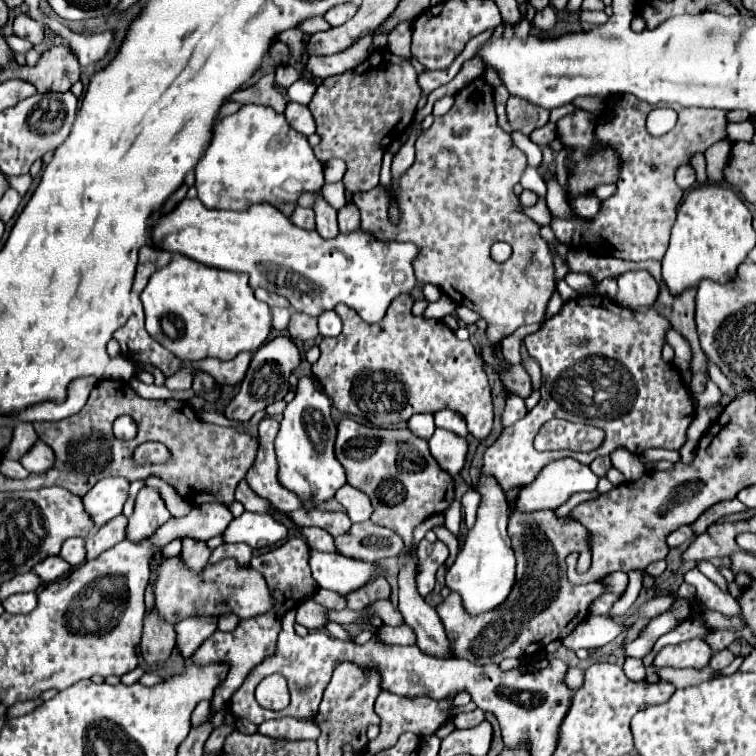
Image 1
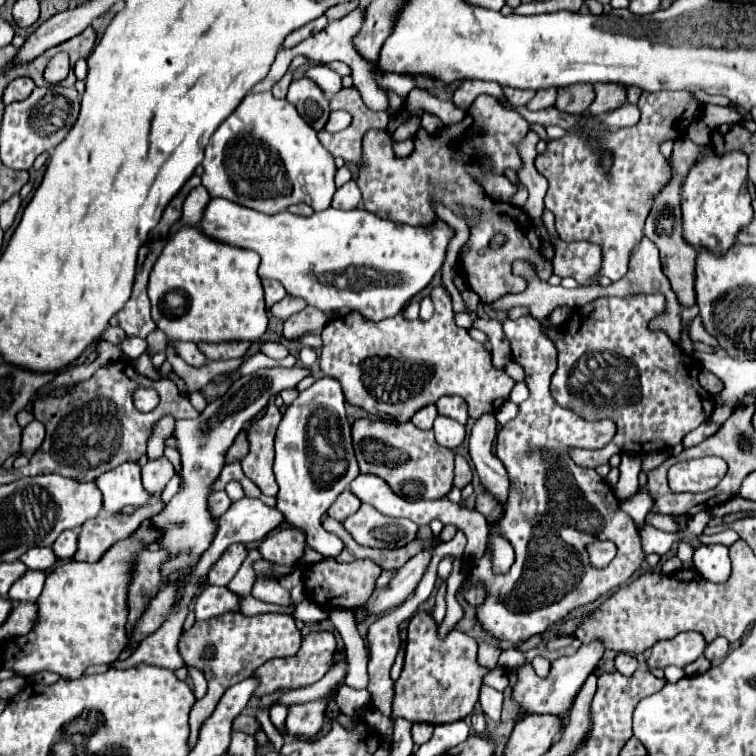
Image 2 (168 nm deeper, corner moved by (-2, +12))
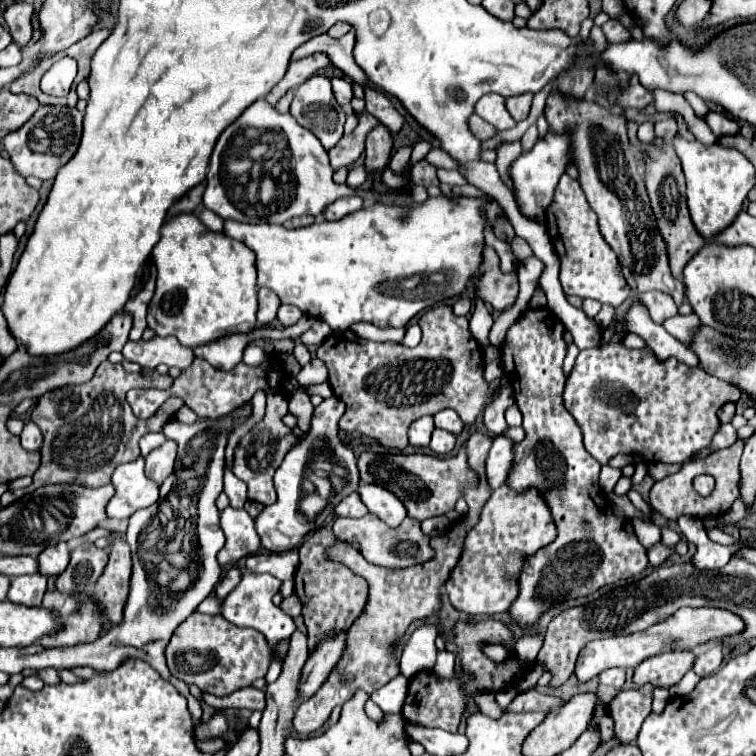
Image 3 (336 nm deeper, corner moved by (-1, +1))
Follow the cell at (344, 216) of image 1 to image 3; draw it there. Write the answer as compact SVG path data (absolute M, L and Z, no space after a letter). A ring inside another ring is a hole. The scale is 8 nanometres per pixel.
M350 195L350 197L342 197L342 199L336 199L334 203L330 203L324 211L324 219L328 221L338 221L340 217L346 217L358 209L364 207L364 201L362 197L358 195Z

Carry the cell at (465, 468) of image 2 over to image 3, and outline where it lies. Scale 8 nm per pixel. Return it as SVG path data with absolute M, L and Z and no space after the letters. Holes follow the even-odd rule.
M486 433L470 435L470 439L466 443L466 455L468 455L468 467L478 475L478 485L466 487L462 491L462 497L466 499L466 503L470 507L468 515L466 515L466 523L462 519L460 523L450 527L450 535L446 533L446 535L432 539L430 547L434 549L434 557L428 563L420 563L420 565L412 565L412 567L404 567L404 569L386 569L386 567L368 563L356 551L356 547L352 547L348 543L334 543L332 547L328 547L327 558L329 560L346 565L352 573L362 575L368 581L370 599L368 599L368 607L364 609L364 615L360 615L360 619L356 619L356 623L348 631L348 643L346 643L344 657L338 661L338 665L328 675L324 685L308 701L298 705L294 721L292 721L294 731L298 735L306 737L306 735L318 731L328 721L332 709L336 705L342 705L344 701L348 701L356 689L364 689L370 695L398 675L398 661L394 661L392 645L404 635L406 627L412 621L426 619L440 609L438 591L446 583L448 575L452 573L452 567L456 567L460 553L462 553L462 541L464 541L466 533L476 525L480 507L482 507L482 503L486 503L486 499L490 495L490 489L486 485L486 475L484 475L484 463L486 463L490 445L492 445L490 435L486 435Z

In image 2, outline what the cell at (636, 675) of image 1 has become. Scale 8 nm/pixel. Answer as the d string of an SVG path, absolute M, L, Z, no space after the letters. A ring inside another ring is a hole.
M623 652L617 654L617 656L615 656L615 670L621 672L621 674L625 674L625 676L633 674L633 672L637 670L637 660L635 660L635 656L623 654Z

